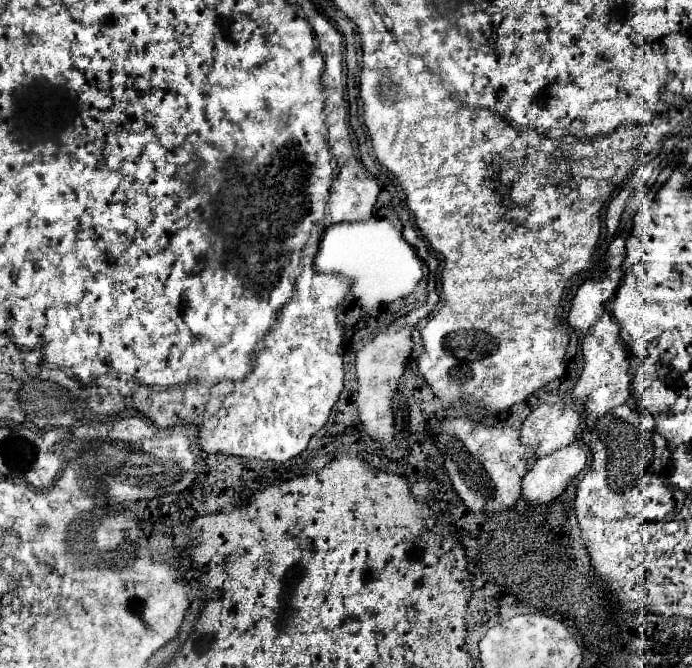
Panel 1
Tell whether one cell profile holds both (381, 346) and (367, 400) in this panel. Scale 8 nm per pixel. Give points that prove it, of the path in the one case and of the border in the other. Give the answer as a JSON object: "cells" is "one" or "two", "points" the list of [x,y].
{"cells":"one","points":[[374,397]]}

